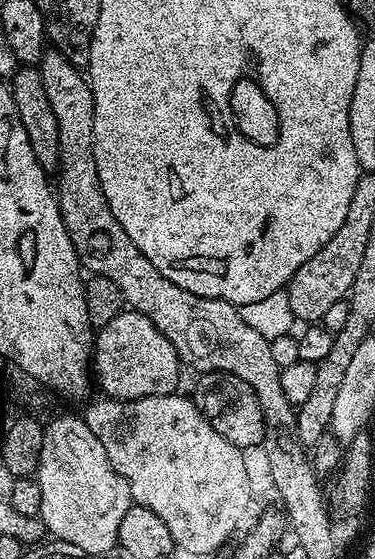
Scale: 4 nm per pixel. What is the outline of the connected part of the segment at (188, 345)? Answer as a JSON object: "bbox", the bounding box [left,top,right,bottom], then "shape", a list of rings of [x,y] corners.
{"bbox":[37,49,323,503],"shape":[[[58,49],[43,52],[43,60],[37,64],[45,93],[49,93],[49,105],[57,116],[59,130],[59,165],[57,172],[57,198],[59,212],[65,221],[65,229],[71,234],[73,249],[80,264],[91,275],[109,277],[109,281],[121,289],[123,302],[130,310],[141,313],[169,337],[177,349],[180,360],[185,361],[195,373],[224,371],[233,377],[241,377],[249,389],[253,389],[257,405],[263,414],[263,442],[261,452],[267,458],[271,470],[271,483],[279,499],[287,503],[291,495],[319,495],[323,491],[320,480],[312,467],[305,444],[297,433],[296,404],[285,397],[281,390],[281,370],[273,361],[271,340],[261,337],[250,325],[241,321],[241,313],[234,303],[220,299],[197,297],[173,285],[169,277],[161,277],[153,269],[153,261],[129,241],[129,233],[121,229],[97,177],[97,161],[93,157],[93,93],[84,72],[74,67]]]}

